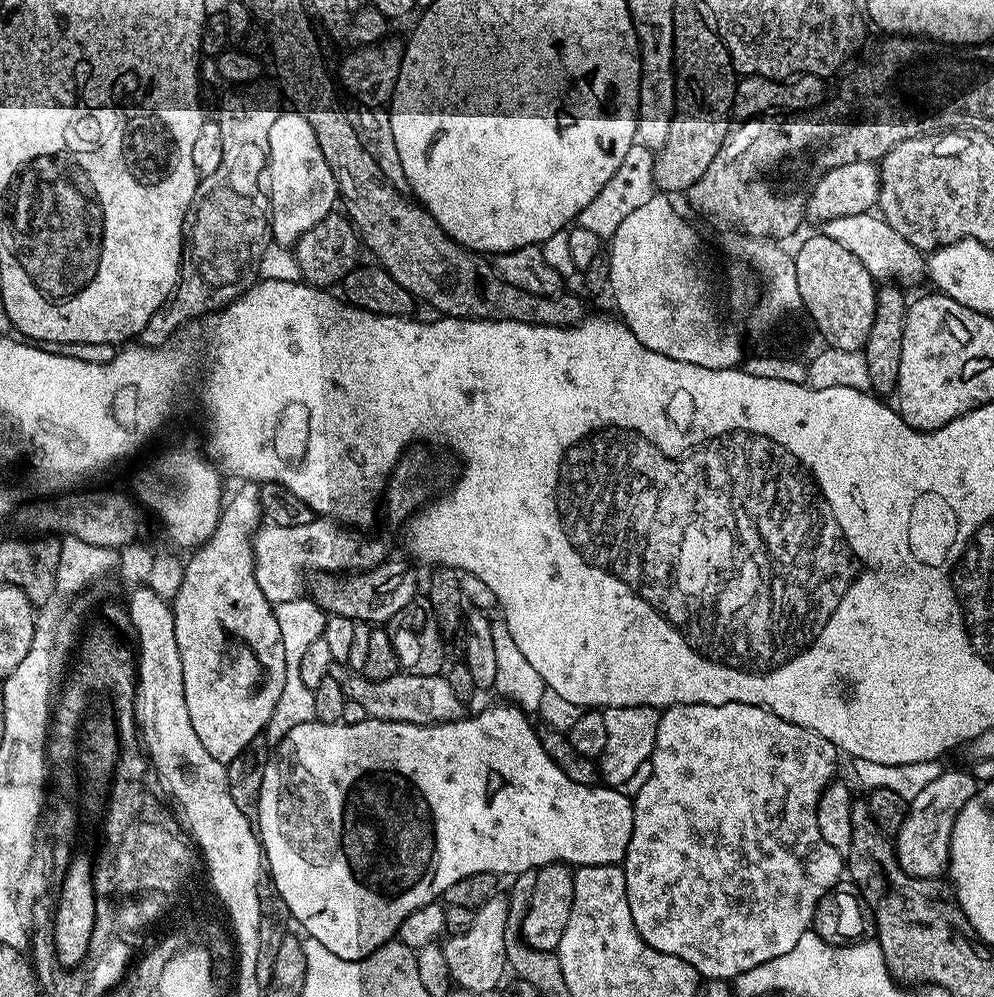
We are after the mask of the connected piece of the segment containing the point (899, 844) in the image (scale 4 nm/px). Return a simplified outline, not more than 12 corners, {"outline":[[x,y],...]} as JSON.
{"outline":[[944,770],[894,834],[906,875],[945,875],[954,822],[978,780]]}

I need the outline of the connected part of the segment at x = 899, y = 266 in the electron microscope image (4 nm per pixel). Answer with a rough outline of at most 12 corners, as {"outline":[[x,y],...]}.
{"outline":[[883,216],[823,221],[877,282],[926,276],[926,256]]}

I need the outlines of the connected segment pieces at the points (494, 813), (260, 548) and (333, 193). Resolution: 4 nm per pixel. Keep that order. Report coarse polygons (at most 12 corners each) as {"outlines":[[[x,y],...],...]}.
{"outlines":[[[508,702],[302,722],[258,835],[361,960],[454,882],[619,865],[634,800]],[[327,518],[265,523],[252,537],[258,586],[274,606],[304,575],[384,563],[380,540]],[[310,122],[270,126],[272,238],[294,246],[337,207]]]}

